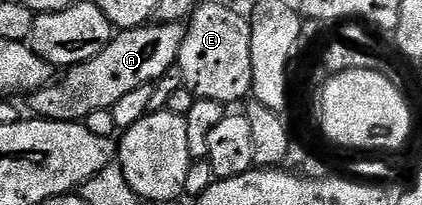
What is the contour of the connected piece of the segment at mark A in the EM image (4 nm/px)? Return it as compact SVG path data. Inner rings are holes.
M158 21L134 27L132 31L120 30L97 57L78 63L64 74L67 75L64 79L56 78L48 87L34 91L29 96L30 114L41 119L78 123L85 121L89 113L111 110L125 93L133 93L133 89L146 83L154 84L178 64L184 30L183 23Z

